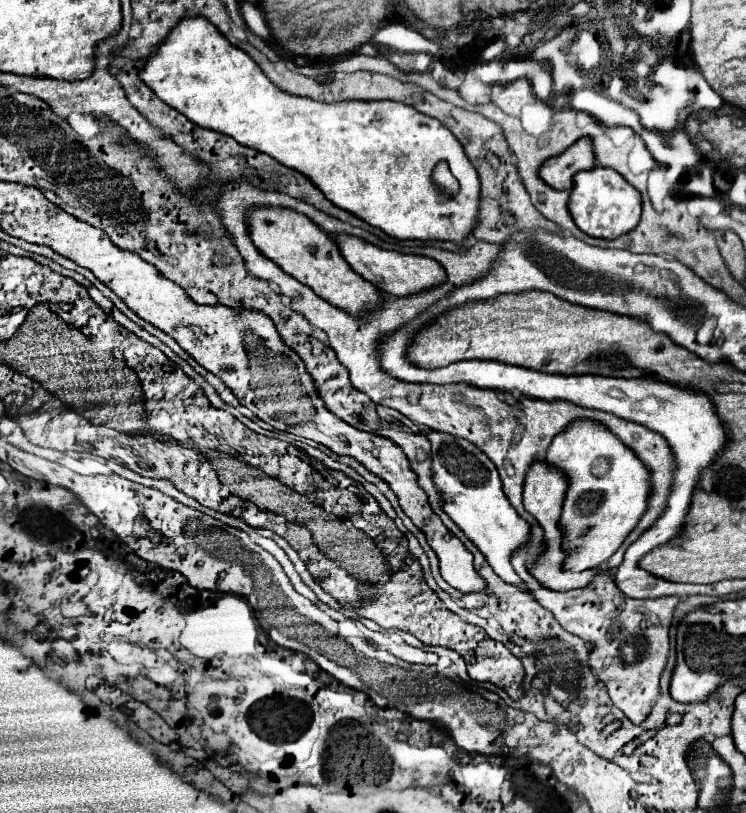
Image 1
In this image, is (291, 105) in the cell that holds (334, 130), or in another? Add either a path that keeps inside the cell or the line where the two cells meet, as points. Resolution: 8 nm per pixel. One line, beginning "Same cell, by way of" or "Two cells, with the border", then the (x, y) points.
Same cell, by way of (321, 112)

